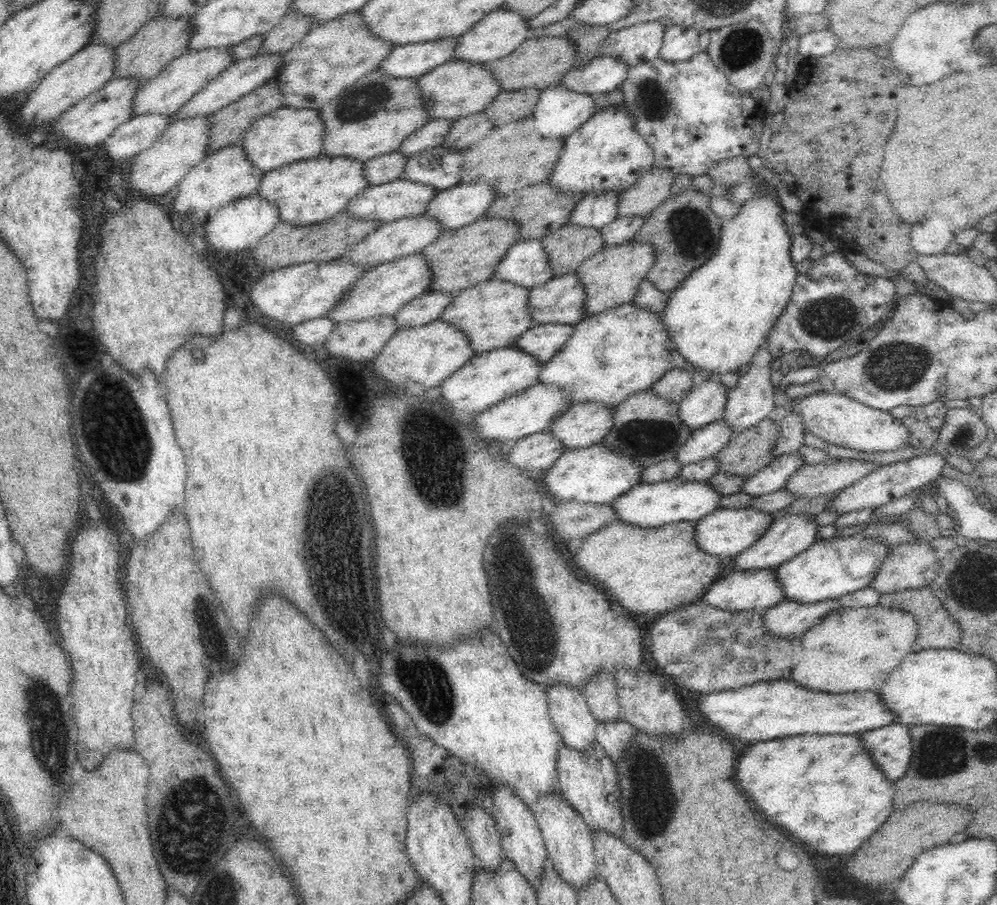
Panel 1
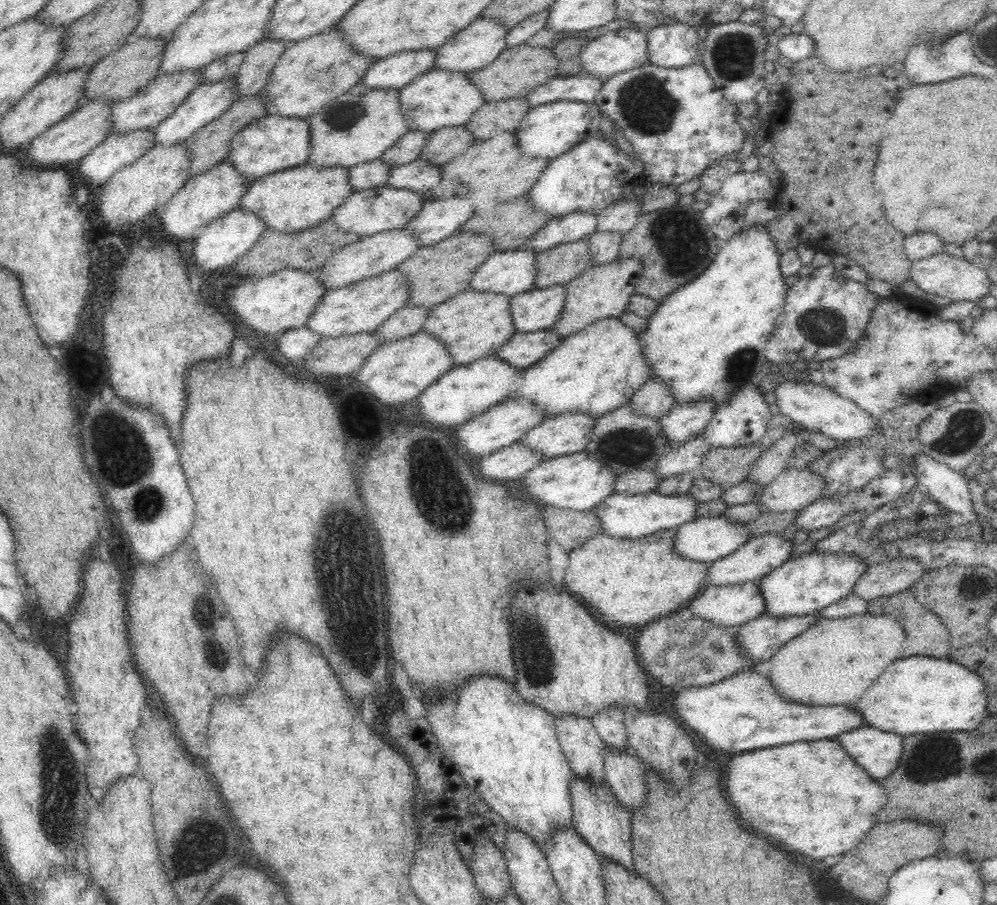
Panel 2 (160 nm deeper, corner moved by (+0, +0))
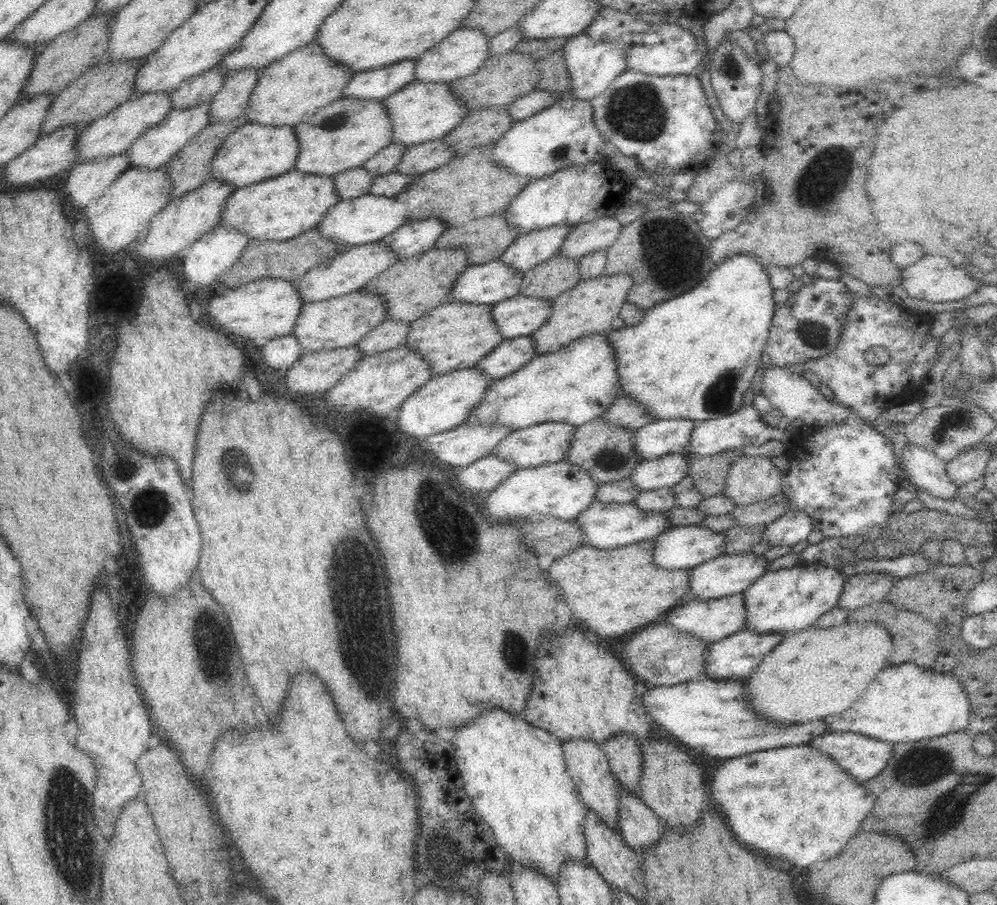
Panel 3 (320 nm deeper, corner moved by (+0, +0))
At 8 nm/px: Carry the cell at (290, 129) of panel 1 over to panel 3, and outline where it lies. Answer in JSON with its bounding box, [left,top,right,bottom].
[210,123,298,188]

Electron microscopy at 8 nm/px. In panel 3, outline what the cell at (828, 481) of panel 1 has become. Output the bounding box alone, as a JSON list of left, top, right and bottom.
[728,493,788,527]

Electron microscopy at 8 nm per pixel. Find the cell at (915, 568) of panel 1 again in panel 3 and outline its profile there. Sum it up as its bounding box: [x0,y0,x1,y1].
[836,573,896,610]

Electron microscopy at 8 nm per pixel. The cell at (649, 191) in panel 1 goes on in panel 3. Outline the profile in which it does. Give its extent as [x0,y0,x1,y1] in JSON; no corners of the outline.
[556,217,623,262]

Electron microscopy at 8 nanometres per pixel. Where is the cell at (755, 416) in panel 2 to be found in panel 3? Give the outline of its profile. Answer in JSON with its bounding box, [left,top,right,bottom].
[688,405,793,456]

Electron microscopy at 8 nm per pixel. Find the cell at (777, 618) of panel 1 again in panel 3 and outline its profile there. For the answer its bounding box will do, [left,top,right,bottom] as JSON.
[704,629,784,679]

